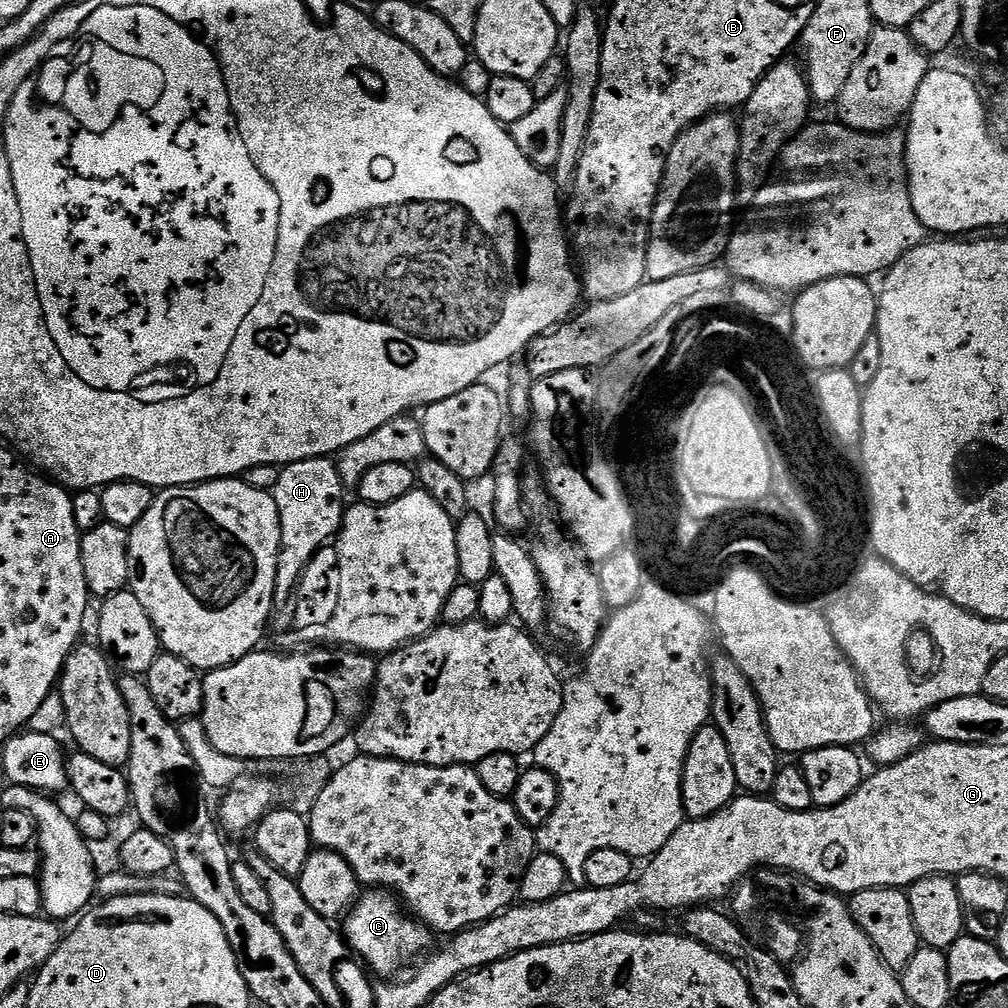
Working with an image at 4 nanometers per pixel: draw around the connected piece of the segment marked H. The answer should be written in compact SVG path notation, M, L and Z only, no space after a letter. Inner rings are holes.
M319 456L313 460L283 465L278 482L270 491L280 511L280 553L275 599L275 603L280 605L293 599L308 563L339 533L346 511L346 485L340 477L339 467L331 459Z

